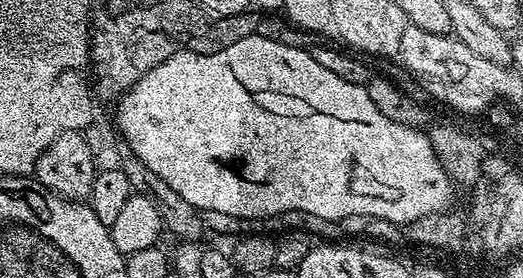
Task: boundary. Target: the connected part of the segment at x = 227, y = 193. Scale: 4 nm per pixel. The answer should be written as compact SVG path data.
M252 34L222 45L207 56L172 58L165 62L159 69L151 71L141 83L135 84L135 88L131 88L127 96L123 96L123 100L117 105L115 126L116 129L121 129L121 134L129 145L126 146L128 153L148 173L159 176L159 180L163 180L167 188L172 188L176 194L183 196L183 200L187 200L187 204L191 204L198 212L227 212L227 216L255 219L274 218L279 213L298 210L323 217L332 224L347 216L371 216L394 224L410 224L421 217L438 213L439 200L449 183L447 174L439 167L433 155L425 132L387 119L369 99L369 91L362 83L348 82L335 76L331 68L323 68L323 64L316 62L309 55L308 49L279 44L275 40L267 40L262 34Z

